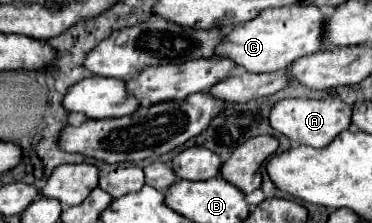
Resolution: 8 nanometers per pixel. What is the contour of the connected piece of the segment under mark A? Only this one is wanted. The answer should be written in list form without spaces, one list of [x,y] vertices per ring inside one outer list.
[[[282,99],[272,107],[268,117],[272,129],[286,135],[290,143],[296,145],[310,145],[310,147],[324,147],[328,145],[340,131],[350,127],[352,107],[342,103],[340,99]]]

